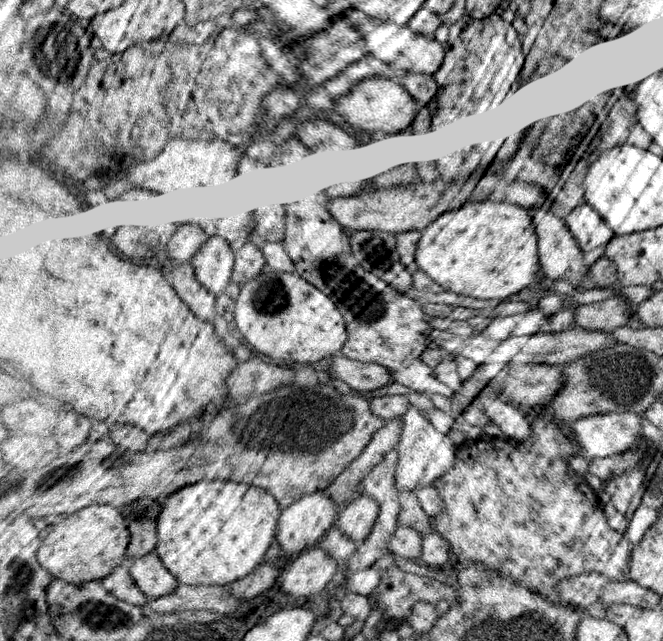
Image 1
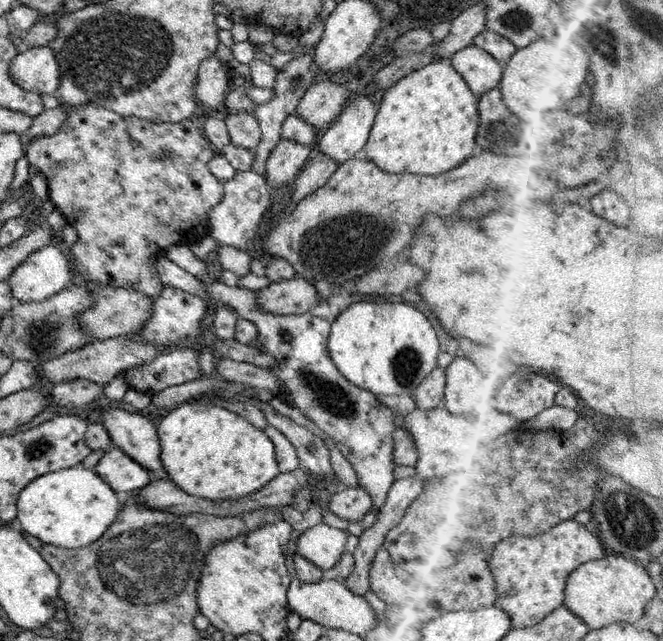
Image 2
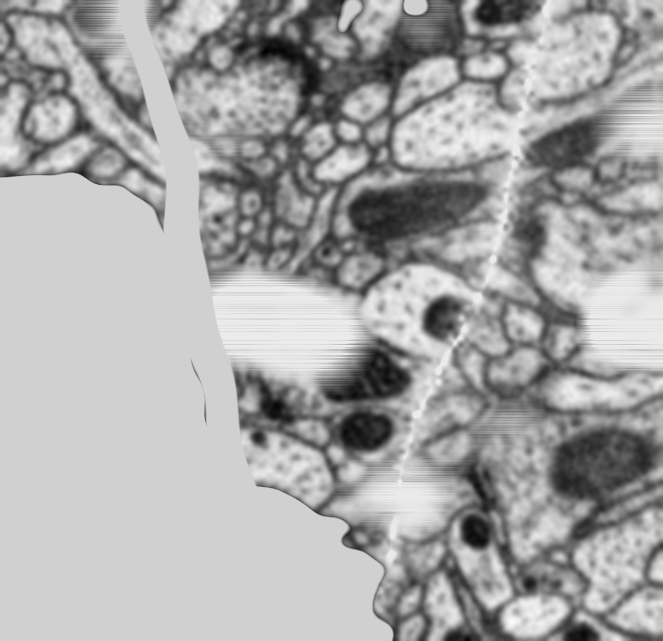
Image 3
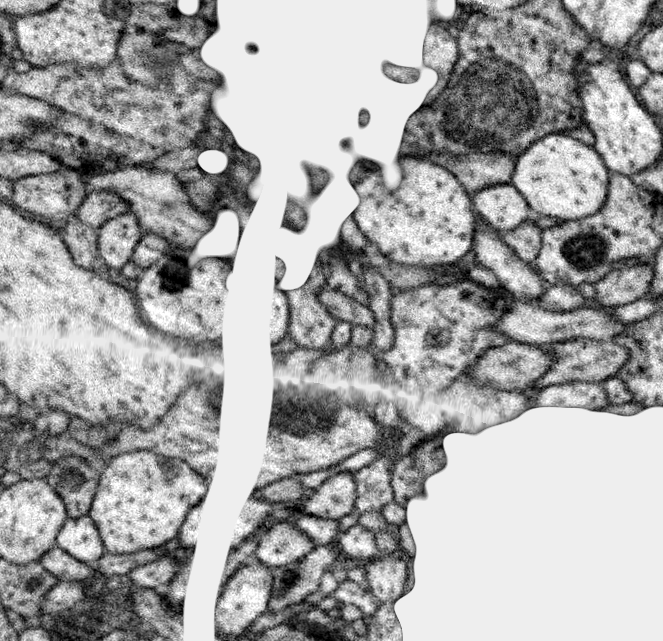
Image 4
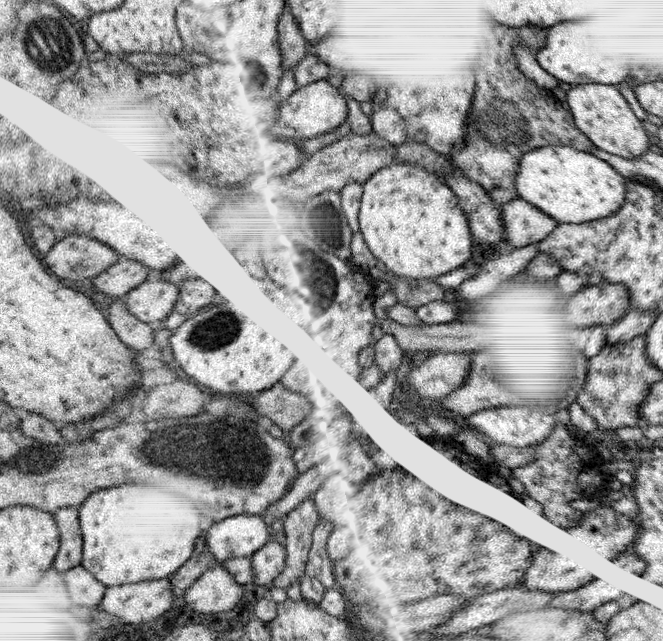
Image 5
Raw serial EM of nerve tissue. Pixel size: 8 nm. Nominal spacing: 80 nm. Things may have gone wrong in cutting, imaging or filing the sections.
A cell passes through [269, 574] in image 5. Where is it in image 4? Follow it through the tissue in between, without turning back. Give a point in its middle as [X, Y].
[336, 497]

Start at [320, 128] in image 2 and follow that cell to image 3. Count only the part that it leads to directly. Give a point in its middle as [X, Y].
[361, 104]

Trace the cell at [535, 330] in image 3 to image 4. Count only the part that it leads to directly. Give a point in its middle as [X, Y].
[120, 239]

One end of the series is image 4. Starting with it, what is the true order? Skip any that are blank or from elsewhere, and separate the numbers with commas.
4, 2, 1, 5, 3

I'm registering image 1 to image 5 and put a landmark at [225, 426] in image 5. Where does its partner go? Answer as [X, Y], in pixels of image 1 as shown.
[291, 399]

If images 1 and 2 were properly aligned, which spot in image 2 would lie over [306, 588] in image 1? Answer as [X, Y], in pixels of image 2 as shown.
[335, 82]

